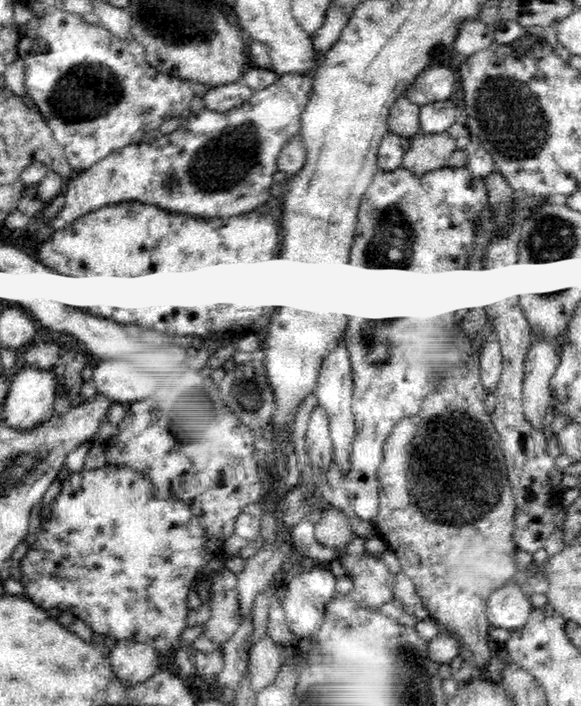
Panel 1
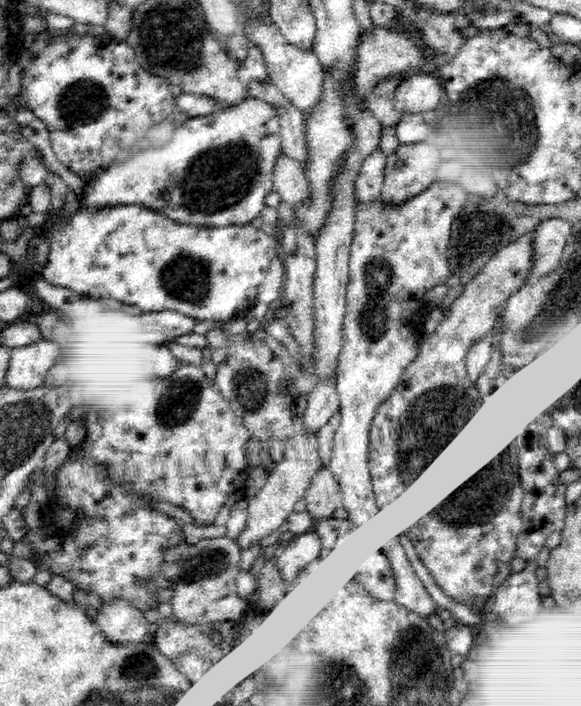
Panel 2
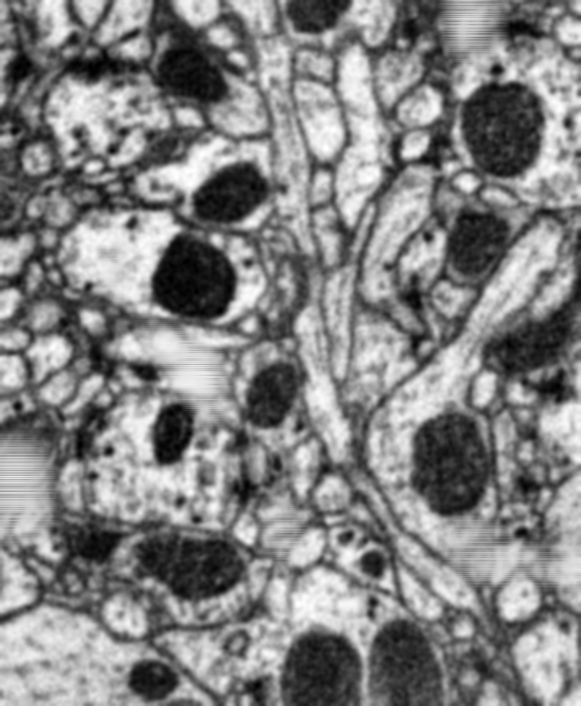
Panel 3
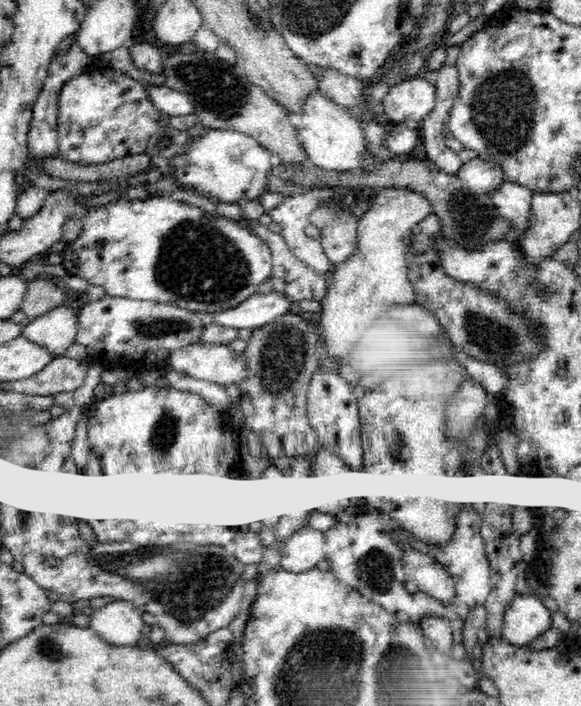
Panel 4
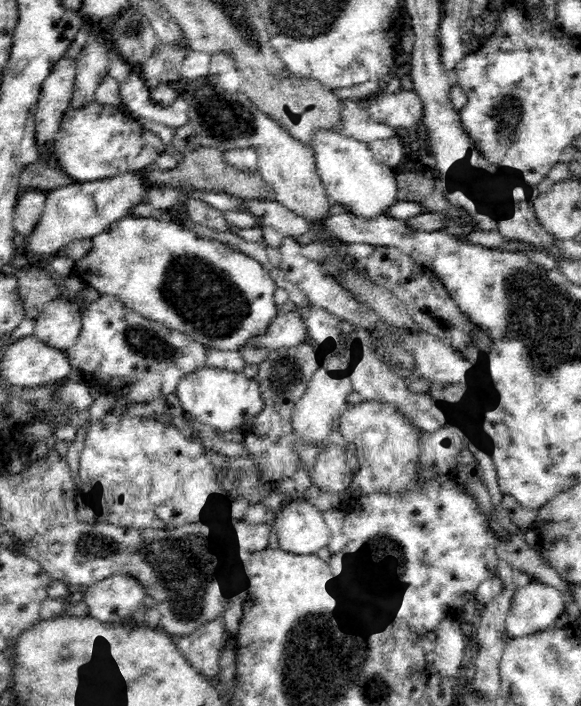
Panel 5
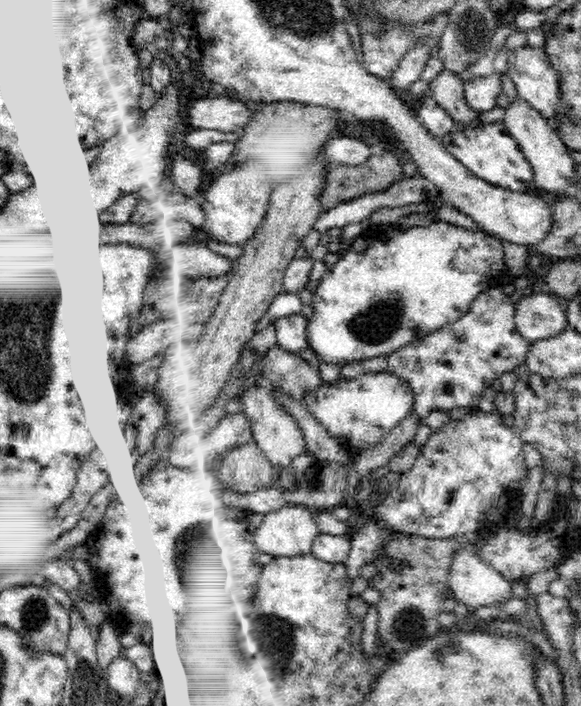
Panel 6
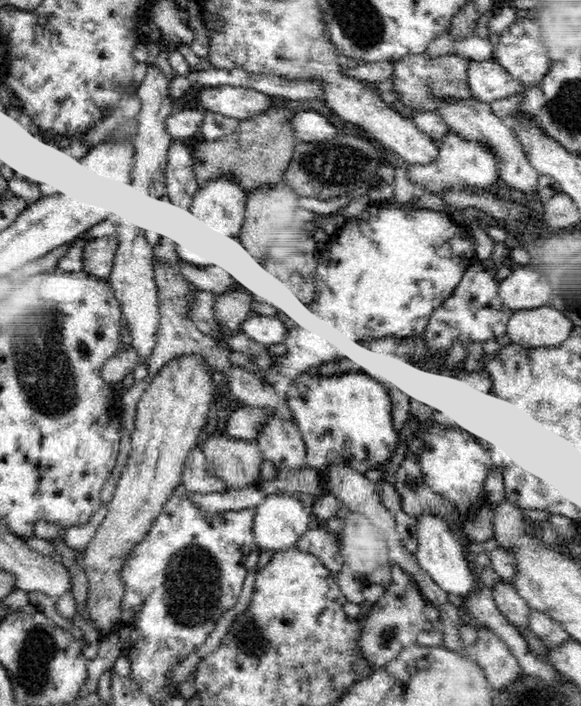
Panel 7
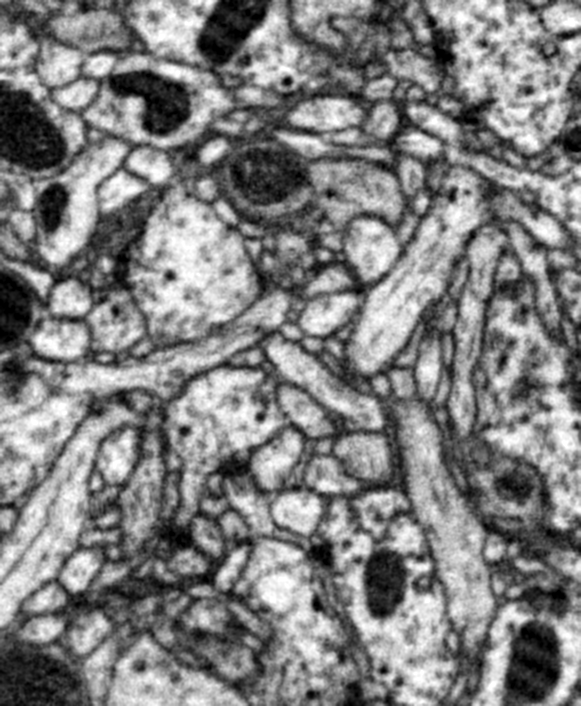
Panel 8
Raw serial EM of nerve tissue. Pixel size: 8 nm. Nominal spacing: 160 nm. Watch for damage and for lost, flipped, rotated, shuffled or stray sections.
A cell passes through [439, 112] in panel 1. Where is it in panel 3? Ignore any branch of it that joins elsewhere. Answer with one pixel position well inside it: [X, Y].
[413, 146]

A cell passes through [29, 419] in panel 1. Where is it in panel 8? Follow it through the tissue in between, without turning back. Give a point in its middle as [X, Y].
[71, 299]

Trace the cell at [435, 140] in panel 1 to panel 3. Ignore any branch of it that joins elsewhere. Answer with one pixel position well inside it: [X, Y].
[407, 201]

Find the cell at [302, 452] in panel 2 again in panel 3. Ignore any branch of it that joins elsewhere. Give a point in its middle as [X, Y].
[278, 505]

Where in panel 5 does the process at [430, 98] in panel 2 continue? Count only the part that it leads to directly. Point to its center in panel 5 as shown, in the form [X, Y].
[403, 109]

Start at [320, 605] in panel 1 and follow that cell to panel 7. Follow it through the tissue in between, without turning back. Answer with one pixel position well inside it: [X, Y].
[277, 524]

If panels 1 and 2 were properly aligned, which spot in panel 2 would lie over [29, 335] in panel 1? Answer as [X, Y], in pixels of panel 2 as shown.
[26, 317]

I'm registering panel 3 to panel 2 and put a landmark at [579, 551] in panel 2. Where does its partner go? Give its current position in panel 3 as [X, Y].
[569, 541]

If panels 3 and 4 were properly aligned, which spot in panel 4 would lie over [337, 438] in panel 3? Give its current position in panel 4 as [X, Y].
[338, 421]

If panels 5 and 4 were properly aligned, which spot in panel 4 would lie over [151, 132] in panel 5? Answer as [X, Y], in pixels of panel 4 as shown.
[152, 119]

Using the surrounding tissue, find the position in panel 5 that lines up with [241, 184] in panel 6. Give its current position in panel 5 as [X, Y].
[358, 181]

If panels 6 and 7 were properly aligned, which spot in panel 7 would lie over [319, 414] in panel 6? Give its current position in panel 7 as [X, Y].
[308, 412]

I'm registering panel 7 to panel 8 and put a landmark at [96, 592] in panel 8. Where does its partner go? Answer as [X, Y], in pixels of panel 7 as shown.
[478, 602]

